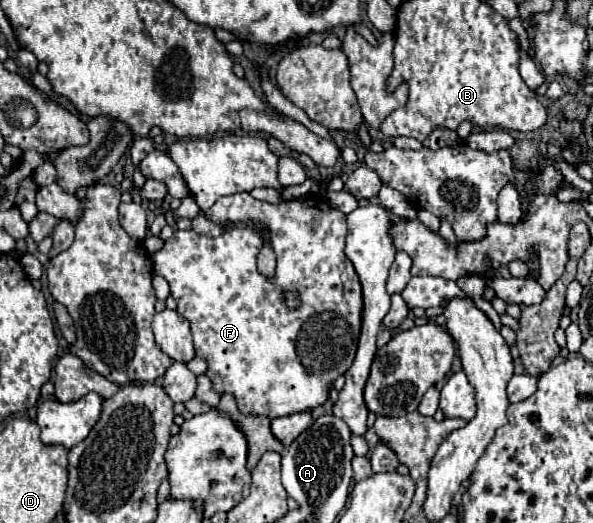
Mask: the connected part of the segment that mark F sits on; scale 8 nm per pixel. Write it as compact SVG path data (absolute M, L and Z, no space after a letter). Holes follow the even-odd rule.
M238 193L238 195L230 195L230 197L220 197L220 201L216 201L208 211L206 211L206 217L218 225L224 225L224 223L230 223L230 231L222 233L220 237L206 237L206 235L198 235L194 231L174 231L174 235L164 243L164 247L152 255L152 263L154 263L154 273L156 275L162 275L168 283L170 283L170 293L172 297L176 299L178 303L178 313L182 317L188 319L190 323L190 329L192 329L192 337L194 337L194 351L196 351L196 357L202 357L208 361L208 369L206 369L206 375L210 377L212 381L212 387L218 395L234 395L236 399L236 405L240 409L240 413L244 415L266 415L270 419L274 417L286 417L286 415L292 415L292 413L302 413L302 411L312 411L320 405L326 403L328 395L330 395L330 389L334 385L334 381L344 375L352 361L354 361L354 355L356 355L356 347L358 347L358 337L360 337L360 311L362 307L354 305L354 301L346 301L344 299L344 283L342 283L342 273L346 269L346 255L344 255L344 237L346 237L346 215L334 207L328 205L328 201L320 195L308 195L308 197L302 197L302 199L292 199L292 201L282 201L278 205L272 205L272 203L266 203L266 201L258 201L254 199L250 193ZM250 223L262 223L270 229L270 243L272 243L272 249L276 253L276 271L272 277L264 277L258 267L256 267L256 255L260 253L262 249L262 239L256 235L254 227ZM284 293L296 293L298 299L300 299L300 305L298 307L288 307L286 305L286 299L284 299Z

